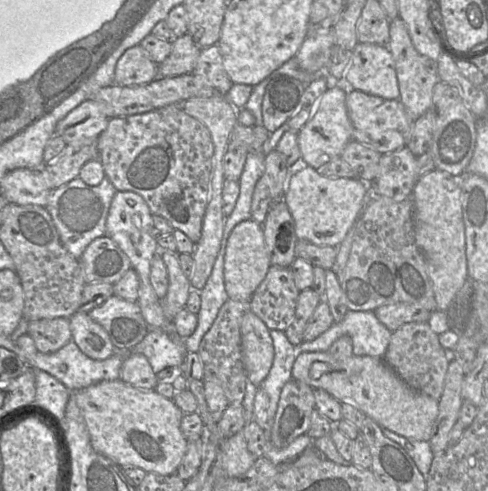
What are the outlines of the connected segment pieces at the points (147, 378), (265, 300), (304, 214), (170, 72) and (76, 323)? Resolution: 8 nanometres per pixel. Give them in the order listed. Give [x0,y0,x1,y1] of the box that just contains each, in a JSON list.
[[120,353,159,389],[250,265,300,331],[283,165,367,247],[158,33,201,77],[70,310,116,360]]

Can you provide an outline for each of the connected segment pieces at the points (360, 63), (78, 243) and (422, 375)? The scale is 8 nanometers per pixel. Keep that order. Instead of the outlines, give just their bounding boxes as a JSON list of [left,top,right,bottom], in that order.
[[345,42,400,100],[45,176,116,259],[383,322,450,400]]

